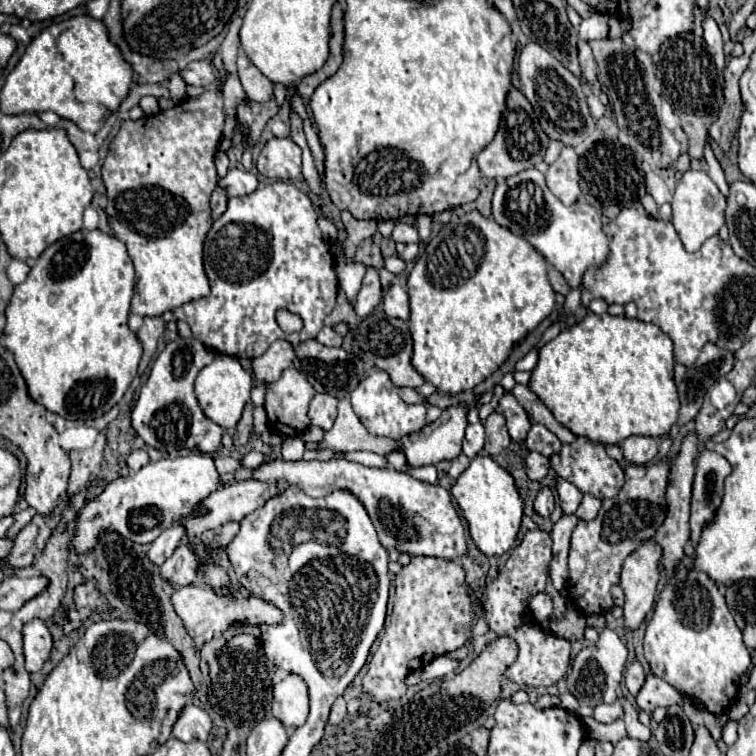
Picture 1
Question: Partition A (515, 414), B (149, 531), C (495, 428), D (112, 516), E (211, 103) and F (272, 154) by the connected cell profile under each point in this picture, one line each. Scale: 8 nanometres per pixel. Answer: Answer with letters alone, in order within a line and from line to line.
A
B D
C
E
F

